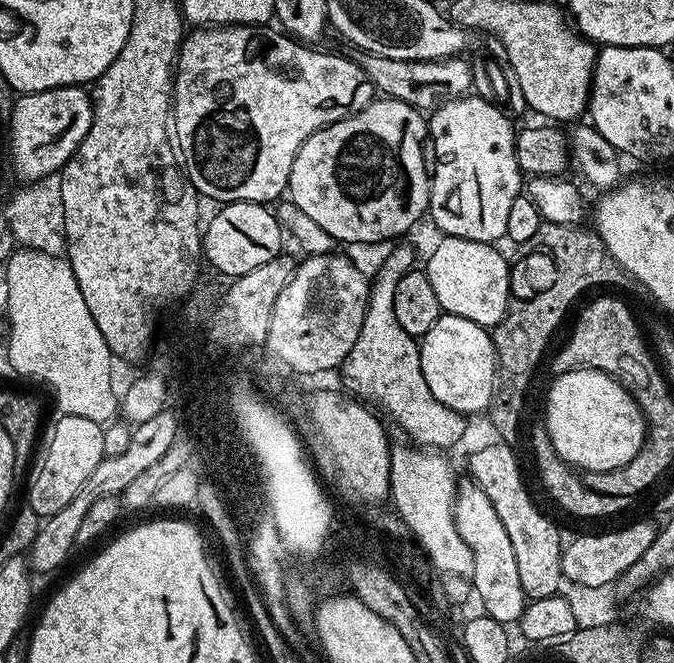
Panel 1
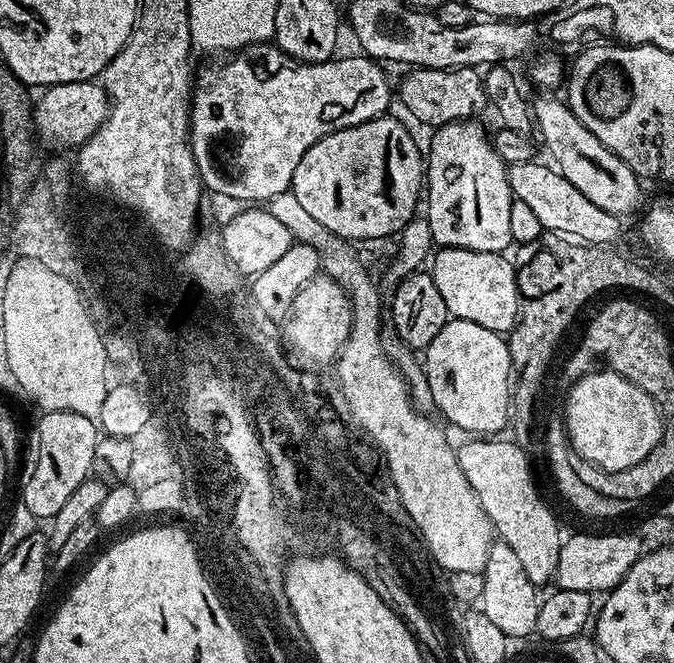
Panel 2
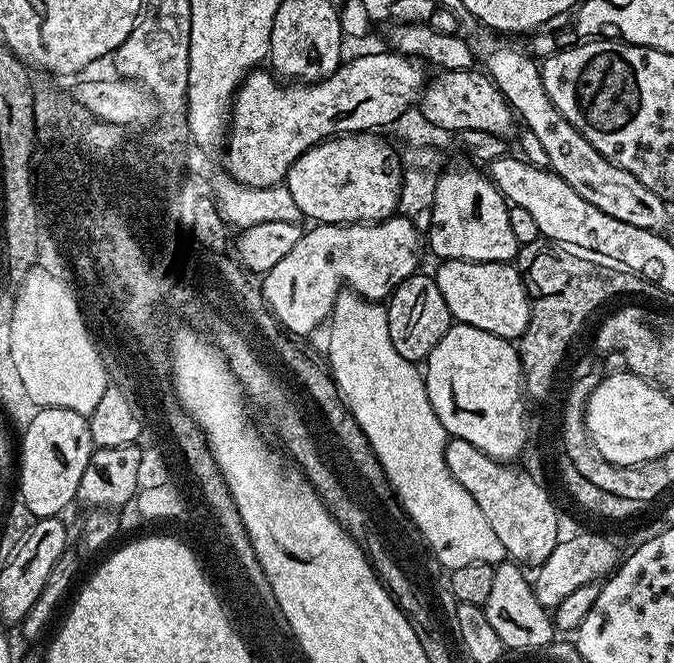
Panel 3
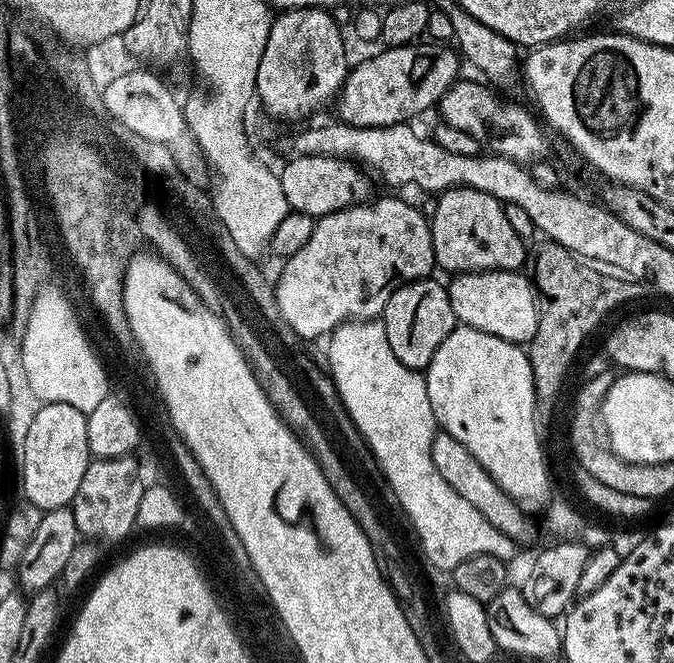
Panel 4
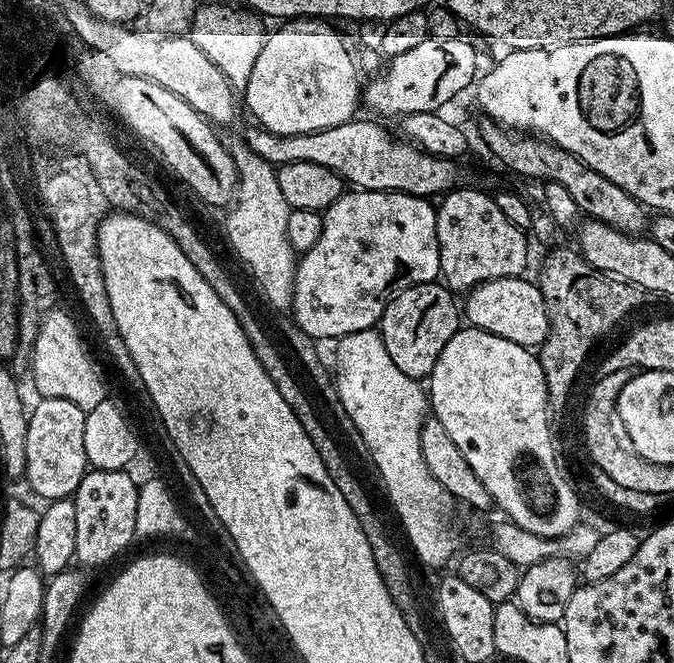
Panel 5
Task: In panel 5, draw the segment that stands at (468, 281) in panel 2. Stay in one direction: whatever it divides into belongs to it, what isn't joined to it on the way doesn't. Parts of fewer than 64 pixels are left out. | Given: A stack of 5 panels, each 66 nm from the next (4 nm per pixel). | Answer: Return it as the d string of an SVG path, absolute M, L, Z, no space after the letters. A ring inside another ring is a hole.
M524 276L482 282L463 297L462 312L471 327L486 330L498 338L506 338L523 348L539 349L548 333L548 311L540 285Z

